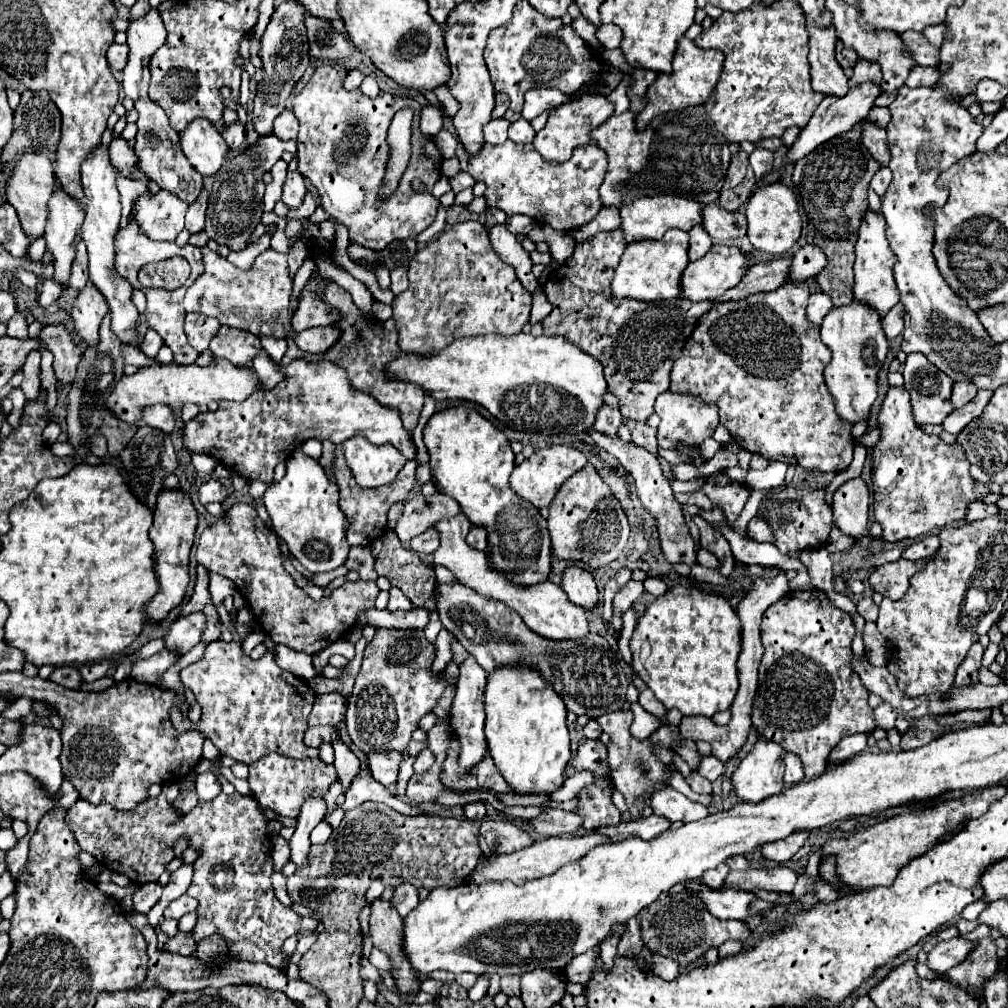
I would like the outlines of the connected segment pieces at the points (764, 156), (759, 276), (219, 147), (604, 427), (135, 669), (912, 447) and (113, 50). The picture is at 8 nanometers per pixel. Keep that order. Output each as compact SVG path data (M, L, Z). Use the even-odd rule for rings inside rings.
M760 148L754 150L750 154L750 166L752 166L754 174L756 174L756 180L760 182L762 176L772 170L772 152L770 150L760 150Z
M778 258L778 260L770 260L766 264L754 264L748 270L746 278L742 278L742 282L734 290L728 290L726 294L722 294L720 298L716 298L712 302L694 304L694 308L698 310L696 316L702 316L704 312L708 312L712 306L716 306L720 302L732 302L732 300L740 300L740 298L746 298L756 292L772 292L772 290L780 288L786 282L788 268L790 268L790 258Z
M206 118L192 120L180 132L180 148L188 162L202 174L212 176L226 160L228 146L214 124Z
M602 404L596 412L596 430L602 430L602 434L610 434L612 438L616 438L616 430L622 424L622 414L616 406L608 406Z
M162 650L146 660L138 660L132 666L132 678L136 678L138 682L144 682L144 684L154 684L162 676L162 672L166 672L178 658L180 658L178 654Z
M904 388L888 390L878 414L878 428L880 440L872 450L872 510L874 520L882 526L882 540L916 540L926 532L946 528L964 516L970 502L988 494L988 488L968 474L970 462L962 446L944 444L940 436L928 436L918 428Z
M112 44L108 48L108 64L114 72L122 72L128 62L128 46L126 44Z

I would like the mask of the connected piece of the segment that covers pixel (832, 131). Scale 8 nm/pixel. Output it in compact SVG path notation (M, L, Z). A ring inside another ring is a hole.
M866 82L866 86L852 88L852 90L850 90L846 96L842 96L842 98L824 98L824 100L818 104L818 108L816 108L814 116L810 118L808 126L800 132L800 136L796 138L796 142L788 148L786 164L796 164L800 158L804 158L806 154L810 154L810 152L812 152L816 146L820 146L822 142L826 142L826 140L830 140L830 138L834 138L834 136L838 136L838 134L844 134L844 132L852 130L854 124L862 122L862 118L868 116L870 108L874 106L874 100L876 100L876 96L880 96L880 92L882 92L880 86L870 86L870 84Z

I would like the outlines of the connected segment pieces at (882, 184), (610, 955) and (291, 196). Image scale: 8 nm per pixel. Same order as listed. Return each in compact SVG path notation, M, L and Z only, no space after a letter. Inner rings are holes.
M880 168L880 170L874 174L874 178L872 178L872 182L870 182L870 188L882 198L882 196L886 194L888 186L890 186L890 180L892 180L890 168Z
M614 934L614 936L610 936L608 940L604 940L604 944L600 946L600 956L602 956L606 968L612 968L612 964L614 964L614 956L616 956L616 952L618 952L618 942L620 942L620 938L622 938L622 934Z
M294 156L292 162L288 164L288 176L286 176L286 184L284 184L282 202L288 208L298 208L298 204L302 204L304 194L306 194L304 176L298 172L298 168L296 168L296 156Z

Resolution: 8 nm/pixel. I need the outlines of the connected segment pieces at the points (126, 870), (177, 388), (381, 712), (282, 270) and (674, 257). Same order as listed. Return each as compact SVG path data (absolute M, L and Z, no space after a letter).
M164 794L140 802L134 810L116 810L106 802L90 804L86 800L78 800L66 814L66 824L74 830L74 836L84 852L92 854L104 868L124 874L140 886L146 882L156 882L174 858L172 848L162 842L162 836L164 828L178 820L178 810L166 800Z
M260 350L250 366L234 366L232 362L226 360L212 360L208 366L198 366L198 364L158 364L154 362L152 366L140 368L132 376L122 376L120 382L114 386L112 394L106 398L104 408L110 410L116 418L120 418L126 424L136 424L142 418L142 410L154 404L196 404L196 406L206 406L208 402L216 400L232 400L232 402L244 402L254 390L270 390L282 380L282 372L278 370L276 362Z
M376 630L376 636L364 650L362 670L356 676L346 710L348 736L362 752L406 750L418 720L432 712L446 686L458 680L458 666L452 662L442 678L432 676L432 660L434 646L424 638L422 630Z
M208 246L202 248L206 272L186 290L184 308L186 312L200 312L204 316L214 316L224 326L250 330L254 334L266 334L276 338L288 338L294 334L290 330L292 312L288 312L288 302L292 294L292 280L288 278L286 254L278 254L268 248L262 252L250 270L240 270L226 258L214 254Z
M668 230L662 242L634 242L634 246L626 246L612 280L614 296L636 298L646 302L680 298L682 272L688 266L688 246L690 246L690 236L688 232L682 230Z

